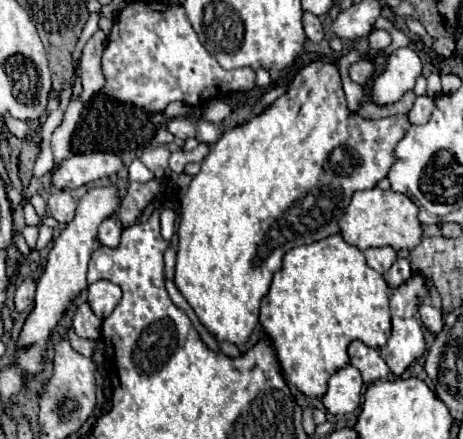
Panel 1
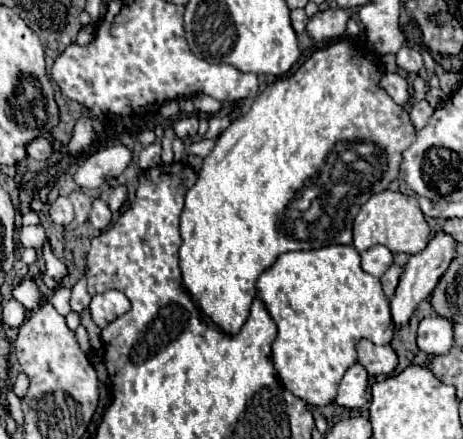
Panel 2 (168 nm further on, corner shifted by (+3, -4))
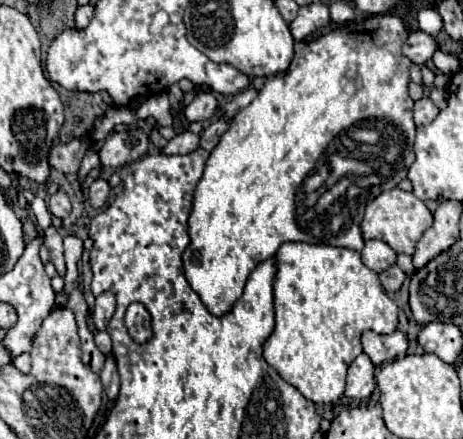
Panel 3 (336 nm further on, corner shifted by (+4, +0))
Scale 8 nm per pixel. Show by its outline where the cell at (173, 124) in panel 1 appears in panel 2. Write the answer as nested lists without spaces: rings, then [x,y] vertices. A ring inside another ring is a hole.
[[[187,116],[187,118],[181,118],[173,124],[175,128],[175,134],[179,138],[187,138],[187,136],[193,136],[197,134],[197,126],[199,126],[199,118],[197,116]]]

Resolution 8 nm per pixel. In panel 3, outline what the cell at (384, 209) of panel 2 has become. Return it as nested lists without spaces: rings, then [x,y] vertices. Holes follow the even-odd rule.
[[[392,188],[388,192],[382,192],[380,196],[376,196],[364,212],[364,220],[360,224],[362,228],[362,236],[364,240],[370,238],[378,238],[384,240],[394,252],[402,252],[402,254],[412,254],[416,240],[420,240],[420,236],[424,234],[424,230],[428,230],[432,226],[432,214],[426,208],[426,204],[422,200],[418,200],[412,192],[404,192],[400,188]]]

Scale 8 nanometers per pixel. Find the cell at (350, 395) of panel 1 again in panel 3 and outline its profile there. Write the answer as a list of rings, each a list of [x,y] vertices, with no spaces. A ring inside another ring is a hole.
[[[360,354],[350,366],[346,376],[346,392],[348,398],[368,398],[374,392],[374,366],[366,354]]]

